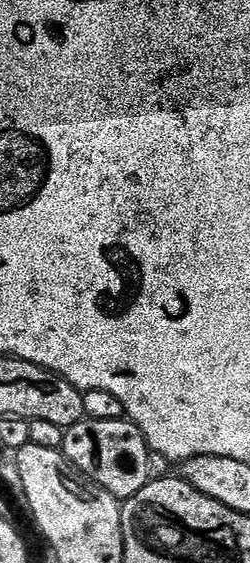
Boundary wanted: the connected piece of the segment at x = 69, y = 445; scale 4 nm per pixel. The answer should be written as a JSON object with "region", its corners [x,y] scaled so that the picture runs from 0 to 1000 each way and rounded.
{"region":[[[340,741],[328,750],[260,764],[248,799],[276,822],[340,851],[388,858],[484,890],[536,883],[536,876],[616,849],[616,803],[560,757],[508,741],[472,748],[376,748]]]}

